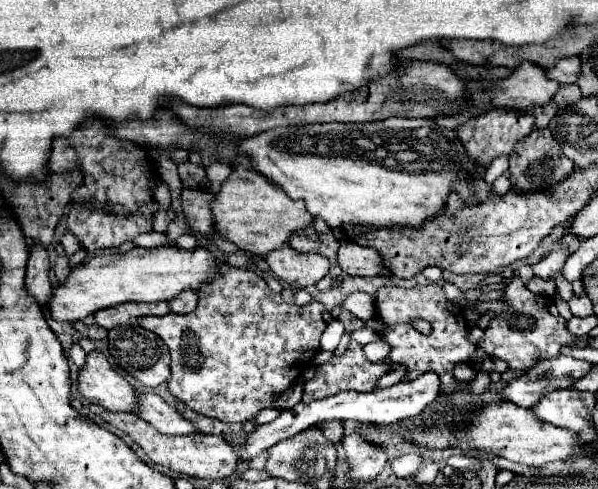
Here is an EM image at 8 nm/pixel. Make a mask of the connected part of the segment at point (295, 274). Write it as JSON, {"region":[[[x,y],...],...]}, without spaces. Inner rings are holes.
{"region":[[[282,247],[264,259],[272,273],[292,289],[310,287],[328,273],[328,259],[320,253],[298,253],[292,247]]]}

